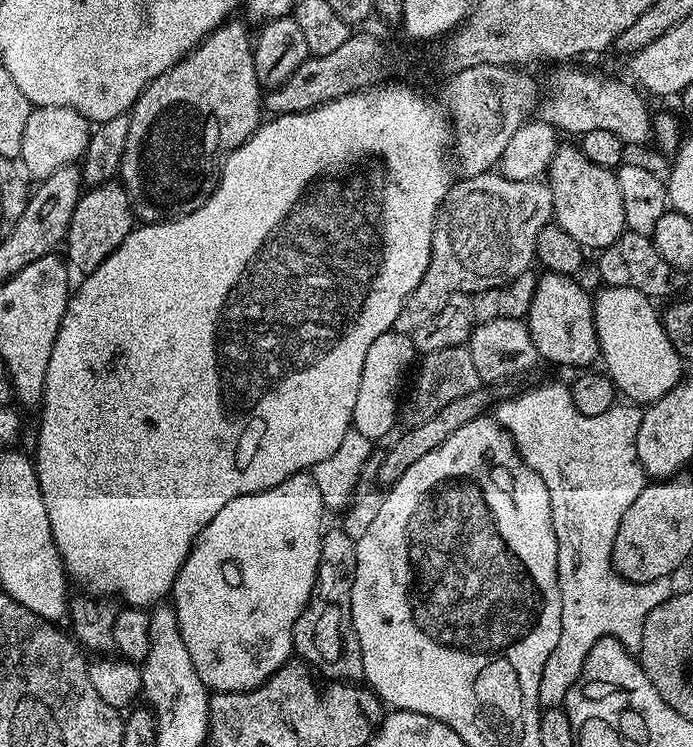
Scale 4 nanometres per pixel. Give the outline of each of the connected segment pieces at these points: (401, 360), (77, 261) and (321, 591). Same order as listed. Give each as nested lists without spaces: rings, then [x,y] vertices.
[[[393,330],[378,334],[378,338],[374,338],[370,351],[366,353],[366,362],[362,366],[362,383],[358,385],[358,402],[354,402],[352,415],[353,429],[373,442],[379,442],[383,436],[391,434],[396,420],[398,424],[398,405],[402,400],[406,377],[413,371],[417,360],[418,353],[412,345],[411,335]]]
[[[107,182],[96,187],[89,187],[81,195],[78,206],[74,206],[74,216],[70,218],[68,233],[64,235],[64,244],[68,248],[66,260],[73,269],[80,274],[93,272],[132,232],[134,217],[132,207],[128,201],[128,195],[124,185],[119,182]]]
[[[331,528],[320,537],[320,561],[314,590],[294,626],[292,647],[295,655],[319,675],[329,680],[360,682],[364,680],[362,650],[352,621],[352,591],[358,566],[356,540],[340,528]]]

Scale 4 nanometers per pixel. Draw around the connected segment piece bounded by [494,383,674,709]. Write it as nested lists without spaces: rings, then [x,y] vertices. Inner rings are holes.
[[[567,383],[544,384],[541,388],[532,388],[529,392],[514,397],[513,400],[504,400],[500,405],[497,403],[494,408],[494,419],[512,435],[512,440],[516,443],[516,448],[520,451],[520,457],[524,459],[526,466],[535,470],[542,478],[542,482],[546,482],[546,490],[550,490],[552,521],[558,542],[558,590],[562,598],[562,634],[558,634],[558,646],[554,646],[554,650],[550,650],[550,658],[546,658],[546,666],[542,666],[542,682],[538,686],[541,709],[554,708],[564,703],[567,692],[560,692],[560,664],[564,664],[564,668],[576,668],[576,628],[580,628],[580,620],[640,620],[640,616],[646,617],[646,614],[650,614],[650,610],[654,610],[654,606],[666,602],[674,595],[671,579],[665,578],[645,584],[632,584],[628,580],[623,580],[612,567],[612,547],[614,546],[614,538],[618,534],[618,522],[622,522],[622,514],[626,514],[626,510],[630,510],[630,502],[634,502],[634,498],[638,498],[638,494],[646,483],[644,467],[638,462],[638,450],[636,449],[638,426],[642,415],[641,409],[635,403],[617,402],[610,410],[606,410],[606,414],[587,416],[586,414],[578,414],[571,399],[572,390]]]

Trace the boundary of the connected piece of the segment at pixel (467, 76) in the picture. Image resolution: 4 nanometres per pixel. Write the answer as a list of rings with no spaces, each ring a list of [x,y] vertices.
[[[478,65],[471,66],[470,69],[462,70],[461,73],[458,73],[456,76],[447,77],[446,85],[444,88],[444,100],[442,99],[443,107],[446,109],[449,117],[450,123],[454,129],[454,160],[460,163],[460,172],[461,177],[465,176],[477,176],[483,172],[491,172],[493,169],[499,165],[500,158],[502,156],[502,150],[506,150],[506,145],[510,143],[510,138],[514,138],[514,133],[520,129],[523,124],[527,124],[530,117],[533,115],[532,112],[535,108],[538,108],[538,100],[536,104],[536,98],[539,96],[540,88],[536,85],[536,80],[532,76],[526,76],[519,67],[504,67],[502,65]]]

